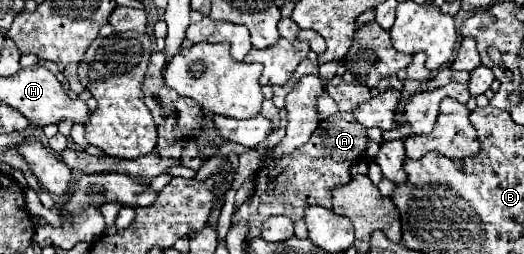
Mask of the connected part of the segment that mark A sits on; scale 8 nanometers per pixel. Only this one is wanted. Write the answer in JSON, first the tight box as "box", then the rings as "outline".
{"box":[233,76,371,238],"outline":[[[335,76],[327,86],[329,96],[337,102],[339,110],[331,118],[319,124],[313,132],[311,140],[297,148],[291,156],[285,156],[277,162],[275,168],[261,168],[255,176],[255,190],[253,196],[235,210],[233,224],[239,220],[249,222],[249,238],[261,236],[261,226],[269,216],[287,216],[291,220],[301,220],[307,206],[323,206],[331,208],[331,192],[337,186],[345,186],[351,176],[349,168],[365,158],[367,150],[367,130],[353,118],[353,108],[371,98],[369,88],[359,82],[345,82],[343,78]]]}

